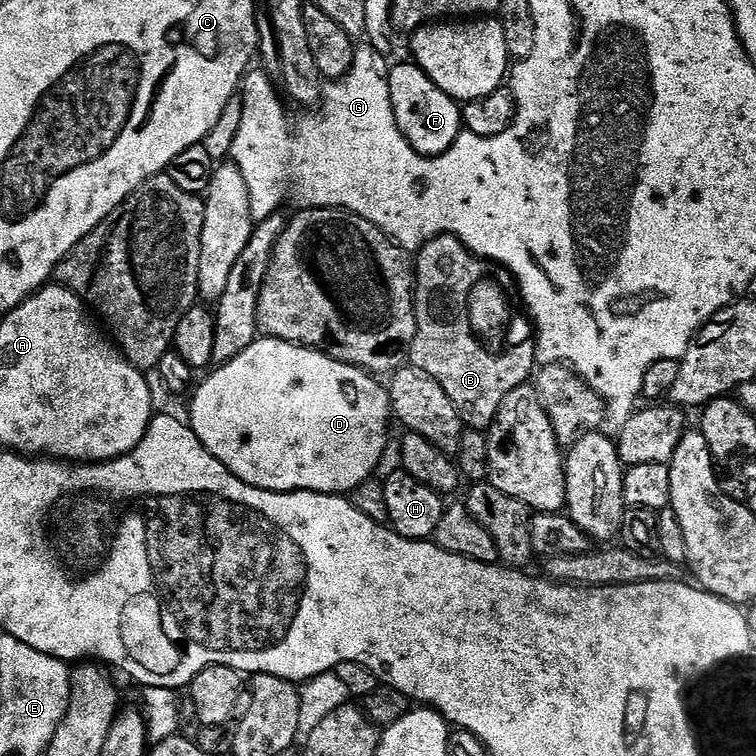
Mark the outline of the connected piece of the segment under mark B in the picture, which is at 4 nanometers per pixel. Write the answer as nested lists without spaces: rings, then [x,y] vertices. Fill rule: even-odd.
[[[435,236],[414,256],[416,333],[410,364],[446,390],[446,398],[454,402],[460,419],[472,430],[487,429],[510,390],[525,387],[538,364],[535,339],[527,340],[526,346],[504,358],[494,358],[492,348],[496,344],[476,344],[468,336],[468,318],[464,314],[466,292],[480,286],[490,288],[490,298],[498,298],[498,292],[505,292],[506,288],[495,271],[489,261],[470,252],[456,236]]]

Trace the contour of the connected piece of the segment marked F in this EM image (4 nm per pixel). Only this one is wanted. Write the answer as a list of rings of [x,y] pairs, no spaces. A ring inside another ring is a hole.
[[[414,62],[393,63],[388,70],[390,98],[393,100],[394,118],[400,132],[408,139],[412,149],[423,156],[440,157],[448,152],[462,131],[462,108],[447,96]]]

